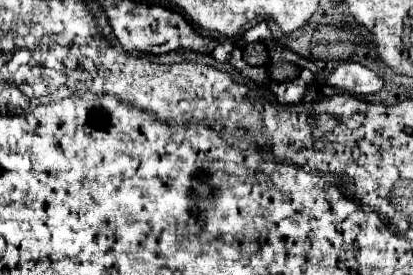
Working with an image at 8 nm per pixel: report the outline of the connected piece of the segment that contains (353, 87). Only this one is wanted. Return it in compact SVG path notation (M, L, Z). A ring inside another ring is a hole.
M341 63L327 79L331 87L343 89L351 95L379 93L385 87L385 81L369 67L361 63Z

